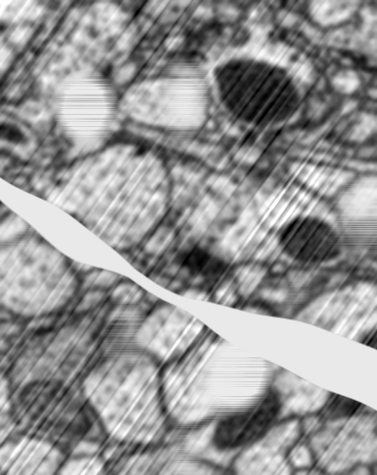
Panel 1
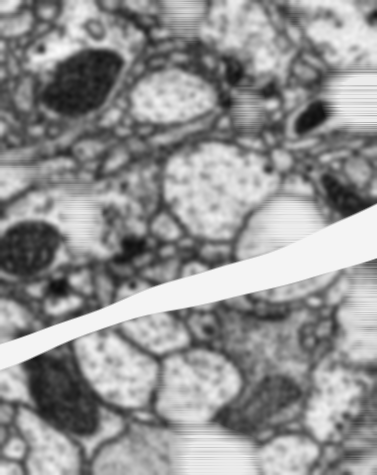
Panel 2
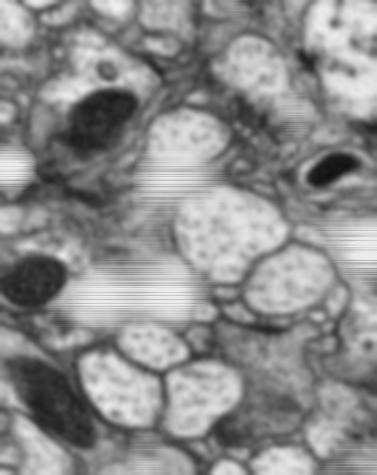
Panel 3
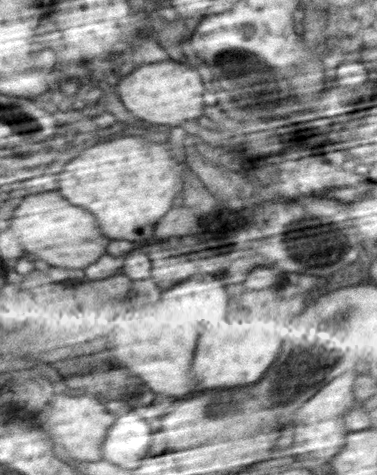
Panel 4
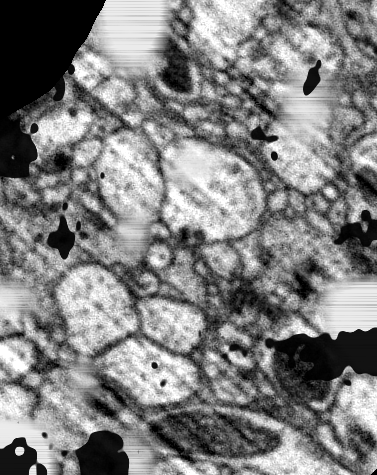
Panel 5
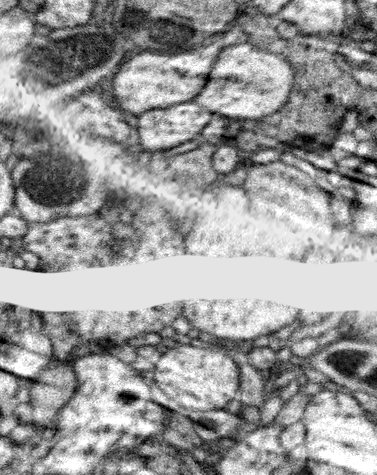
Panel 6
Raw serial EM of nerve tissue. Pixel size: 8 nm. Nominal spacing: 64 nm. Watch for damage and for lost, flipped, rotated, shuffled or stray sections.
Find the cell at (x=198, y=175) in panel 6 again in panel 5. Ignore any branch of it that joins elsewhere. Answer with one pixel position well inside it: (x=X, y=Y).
(x=180, y=275)

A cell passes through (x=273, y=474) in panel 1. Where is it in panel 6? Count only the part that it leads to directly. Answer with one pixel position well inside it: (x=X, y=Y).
(x=69, y=0)

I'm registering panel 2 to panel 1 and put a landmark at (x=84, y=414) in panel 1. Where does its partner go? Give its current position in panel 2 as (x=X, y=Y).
(x=235, y=410)

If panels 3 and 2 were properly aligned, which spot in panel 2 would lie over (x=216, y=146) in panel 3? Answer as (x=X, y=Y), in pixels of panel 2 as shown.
(x=204, y=105)

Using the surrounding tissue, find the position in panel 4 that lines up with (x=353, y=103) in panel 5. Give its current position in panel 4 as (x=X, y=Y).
(x=162, y=19)

